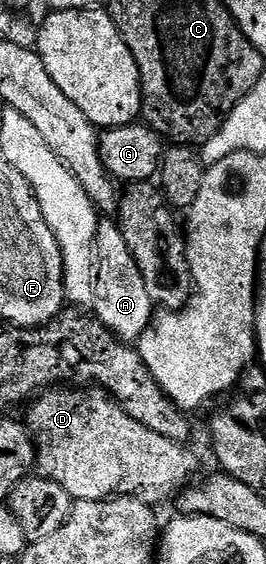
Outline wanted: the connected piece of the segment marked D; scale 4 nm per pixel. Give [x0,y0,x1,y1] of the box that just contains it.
[28,385,198,505]

